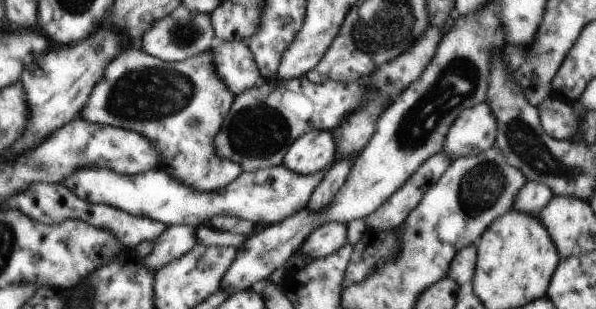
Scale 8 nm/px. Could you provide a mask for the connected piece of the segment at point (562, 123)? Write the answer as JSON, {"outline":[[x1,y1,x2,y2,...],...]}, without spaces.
{"outline":[[549,97,542,102,542,106,538,106,537,113,542,130,551,138,570,140,574,137,574,130,578,130,578,115,565,100]]}

